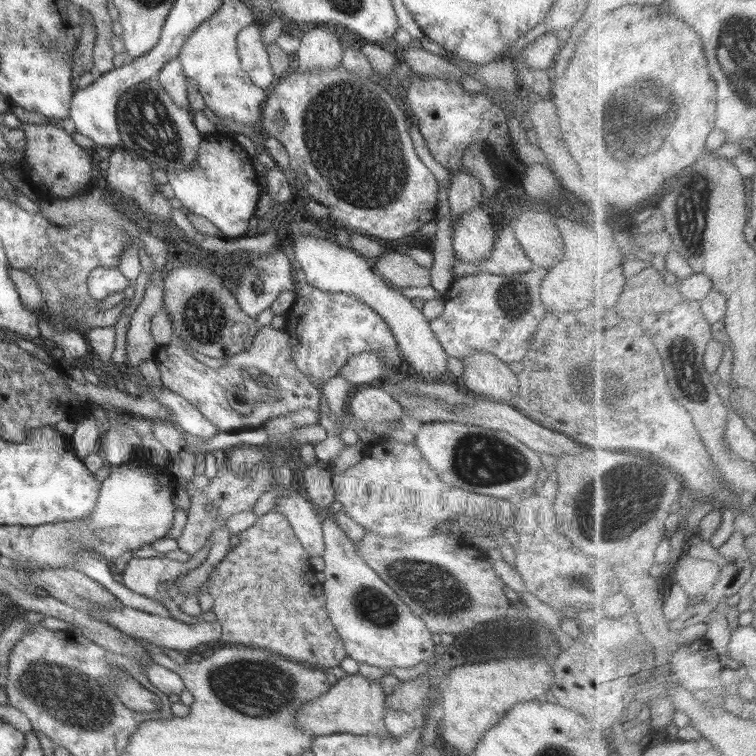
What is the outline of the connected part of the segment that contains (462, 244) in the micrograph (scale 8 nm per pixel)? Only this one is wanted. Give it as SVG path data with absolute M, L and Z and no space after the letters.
M472 208L456 217L451 243L455 256L462 257L462 260L478 264L490 257L496 234L485 208Z

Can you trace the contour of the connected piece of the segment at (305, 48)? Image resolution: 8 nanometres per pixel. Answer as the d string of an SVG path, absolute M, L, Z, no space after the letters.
M305 27L296 52L299 62L296 71L334 69L341 64L344 49L339 33L331 31L329 27Z

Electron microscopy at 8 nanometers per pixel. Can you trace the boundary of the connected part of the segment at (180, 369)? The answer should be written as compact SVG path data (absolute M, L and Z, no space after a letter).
M271 325L258 329L250 348L227 357L224 366L219 368L206 366L173 343L158 346L154 359L158 363L162 385L196 405L200 414L219 432L258 428L269 419L290 412L304 408L318 410L322 402L322 393L298 370L292 358L290 334Z

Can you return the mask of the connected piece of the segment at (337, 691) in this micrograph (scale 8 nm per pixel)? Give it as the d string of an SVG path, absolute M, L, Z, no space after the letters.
M360 673L349 675L339 680L337 684L320 697L308 701L300 709L296 709L294 720L298 726L310 736L336 735L348 733L356 736L372 734L372 736L392 737L385 725L385 698L380 683L369 682Z

